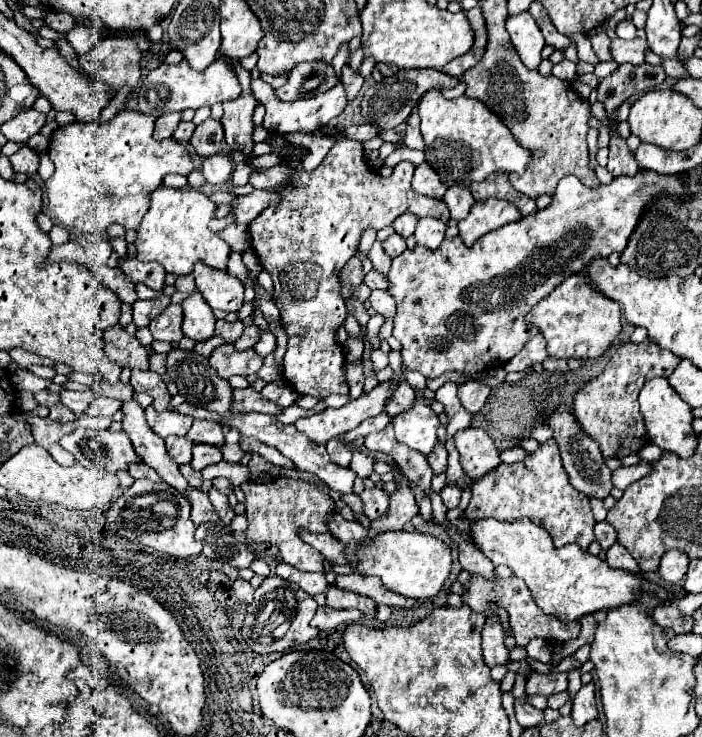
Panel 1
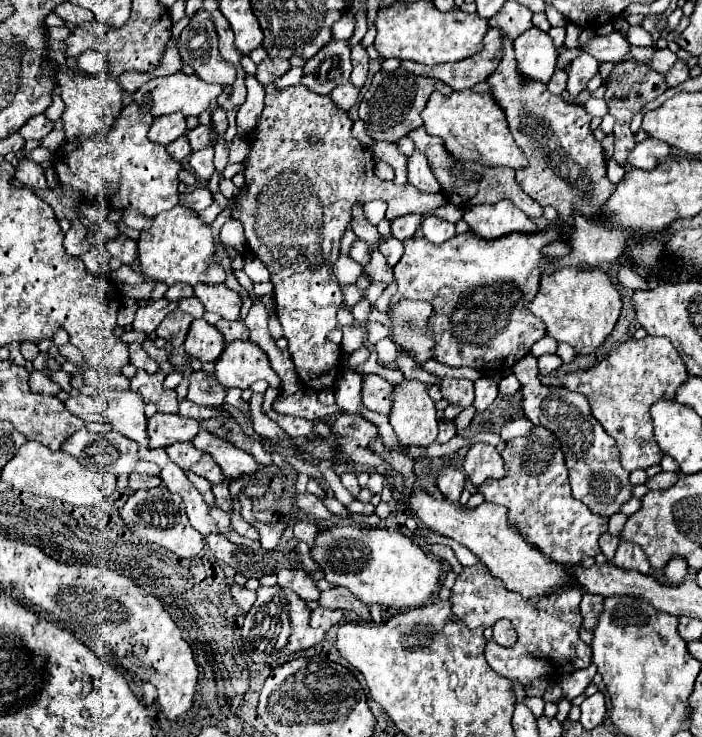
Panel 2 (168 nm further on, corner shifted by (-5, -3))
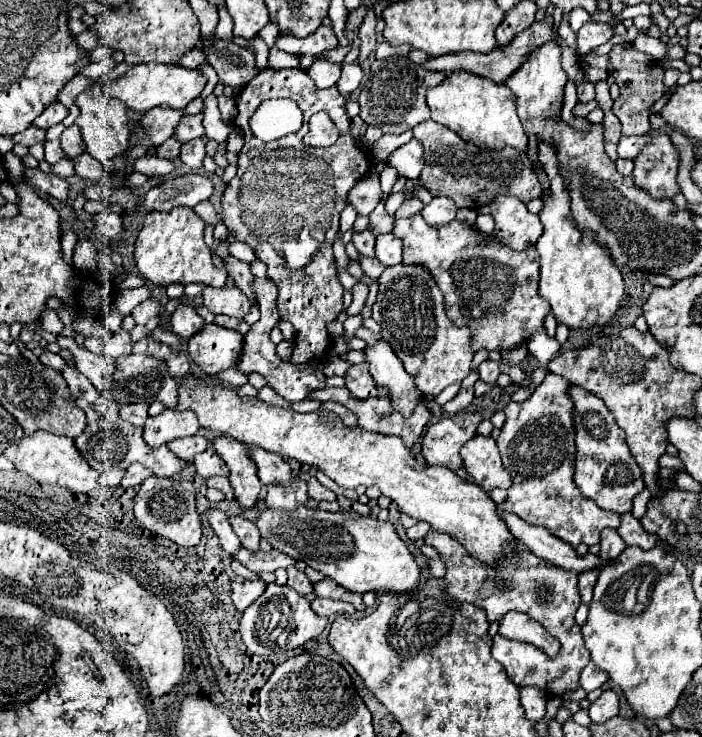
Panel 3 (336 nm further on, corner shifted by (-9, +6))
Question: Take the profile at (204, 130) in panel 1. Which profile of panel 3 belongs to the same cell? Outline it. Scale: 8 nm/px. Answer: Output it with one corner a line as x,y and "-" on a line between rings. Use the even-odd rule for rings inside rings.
194,114
194,116
184,116
184,120
180,120
180,124
176,126
174,138
182,140
182,142
190,142
194,138
202,138
204,136
204,126
202,126
202,118
204,114

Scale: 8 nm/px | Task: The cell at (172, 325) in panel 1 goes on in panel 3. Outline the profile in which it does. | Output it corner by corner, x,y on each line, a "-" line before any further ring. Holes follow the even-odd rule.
180,304
176,308
176,312
172,314
172,328
178,336
182,338
192,338
196,332
200,332
206,326
206,322
202,320
202,316
198,316
198,312
186,304

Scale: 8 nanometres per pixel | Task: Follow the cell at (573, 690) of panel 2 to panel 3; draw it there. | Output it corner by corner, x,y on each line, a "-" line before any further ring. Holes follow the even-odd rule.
590,662
582,674
580,674
580,686
586,690
586,692
592,692
596,688
600,688
604,682
608,680
608,674
602,672
594,662

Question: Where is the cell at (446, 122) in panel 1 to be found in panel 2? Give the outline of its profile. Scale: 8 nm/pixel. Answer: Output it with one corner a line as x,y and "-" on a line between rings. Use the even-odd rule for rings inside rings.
454,91
450,97
432,93
426,109
422,111
422,119
426,131
430,135
438,135
444,141
448,153
458,161
476,161
486,167
504,165
512,169
522,169
526,165
526,157
514,143
502,109
488,93

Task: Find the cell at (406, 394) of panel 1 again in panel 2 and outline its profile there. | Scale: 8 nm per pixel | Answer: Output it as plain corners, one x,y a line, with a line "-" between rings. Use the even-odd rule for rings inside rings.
364,375
362,381
362,405
370,411
388,415
392,409
392,389
394,385
380,375

